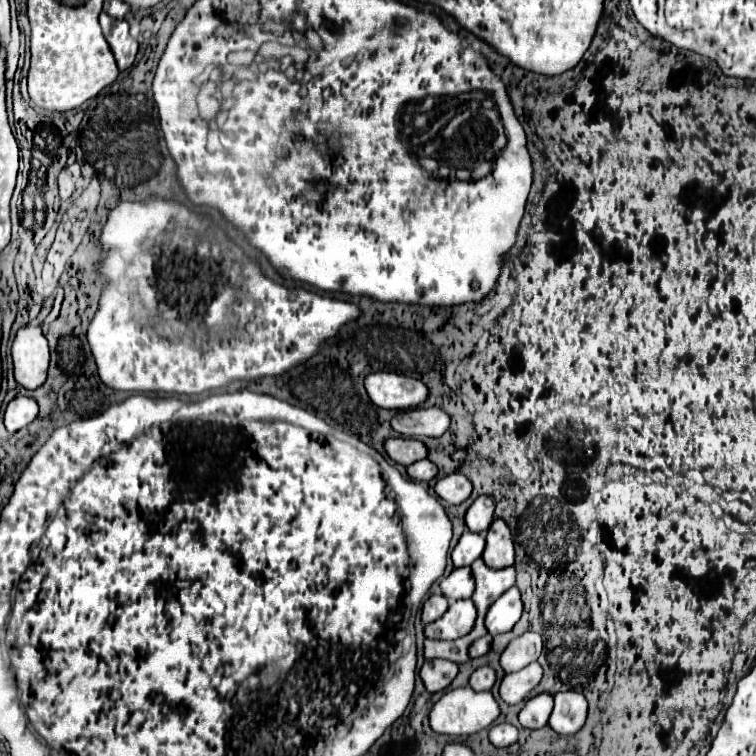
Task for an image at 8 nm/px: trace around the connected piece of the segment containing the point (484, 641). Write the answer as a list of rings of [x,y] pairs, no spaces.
[[[485,634],[485,636],[481,636],[479,640],[475,640],[475,642],[469,646],[469,658],[479,658],[479,656],[487,654],[489,648],[491,648],[491,636]]]

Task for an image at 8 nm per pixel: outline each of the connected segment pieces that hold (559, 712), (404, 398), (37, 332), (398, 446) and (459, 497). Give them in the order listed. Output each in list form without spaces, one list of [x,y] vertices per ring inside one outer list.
[[[567,690],[567,692],[557,692],[553,694],[555,706],[549,718],[549,726],[561,734],[569,736],[581,730],[587,718],[587,700],[583,694]]]
[[[393,372],[369,374],[365,378],[365,390],[375,406],[387,410],[415,408],[427,400],[429,392],[421,380]]]
[[[37,324],[21,328],[13,342],[15,380],[25,390],[39,388],[47,378],[49,346]]]
[[[389,438],[385,442],[385,452],[393,462],[401,466],[409,466],[417,460],[427,458],[425,444],[415,438]]]
[[[455,472],[455,474],[449,474],[449,476],[435,482],[435,494],[439,498],[447,500],[449,504],[457,506],[457,504],[461,504],[461,502],[465,502],[469,498],[471,482],[463,474]]]

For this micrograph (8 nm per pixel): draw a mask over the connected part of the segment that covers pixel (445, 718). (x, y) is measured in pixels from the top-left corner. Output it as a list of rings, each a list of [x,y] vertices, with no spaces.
[[[463,686],[463,688],[447,690],[435,702],[435,706],[429,712],[429,726],[437,734],[445,734],[445,736],[469,736],[469,734],[477,734],[483,728],[489,728],[497,720],[499,712],[501,712],[499,704],[497,704],[497,700],[493,698],[493,694],[489,690],[475,692],[471,686]]]

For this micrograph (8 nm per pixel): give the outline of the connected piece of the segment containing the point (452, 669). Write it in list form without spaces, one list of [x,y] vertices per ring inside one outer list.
[[[425,660],[419,674],[429,692],[439,692],[451,684],[457,672],[459,668],[451,660]]]

